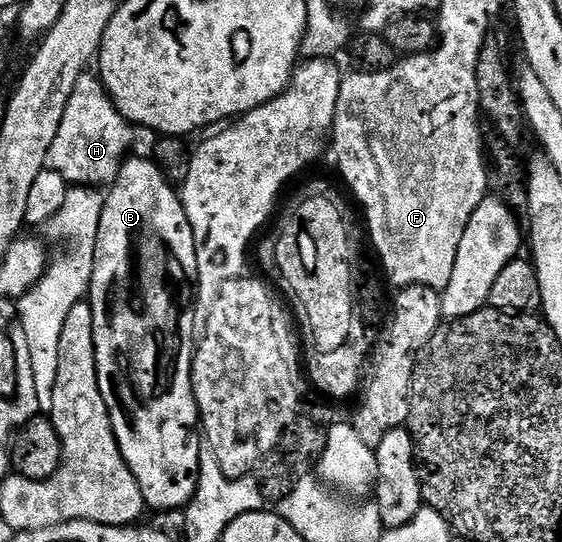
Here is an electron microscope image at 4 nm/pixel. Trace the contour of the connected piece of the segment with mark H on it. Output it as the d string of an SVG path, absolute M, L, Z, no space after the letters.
M85 74L77 78L77 87L69 98L69 106L65 106L65 118L61 118L61 130L57 130L57 138L53 138L53 146L47 155L50 171L61 174L61 178L65 178L71 186L110 186L118 178L123 161L128 159L131 132L133 126L119 113L102 80L98 75Z

